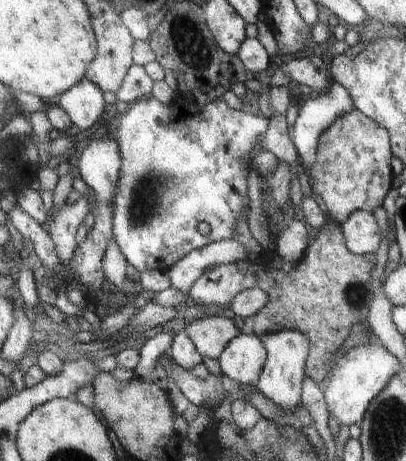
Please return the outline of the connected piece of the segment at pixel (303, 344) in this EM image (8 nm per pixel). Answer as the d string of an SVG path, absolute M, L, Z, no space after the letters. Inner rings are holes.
M283 329L260 337L267 349L267 362L261 371L258 388L261 394L270 398L278 407L286 411L293 410L302 402L302 382L307 374L307 360L311 352L308 337L297 329Z

